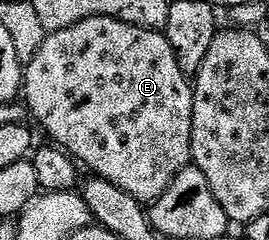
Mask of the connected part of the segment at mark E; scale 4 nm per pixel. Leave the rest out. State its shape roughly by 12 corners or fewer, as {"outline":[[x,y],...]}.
{"outline":[[112,16],[51,32],[24,102],[143,202],[191,163],[194,86]]}

